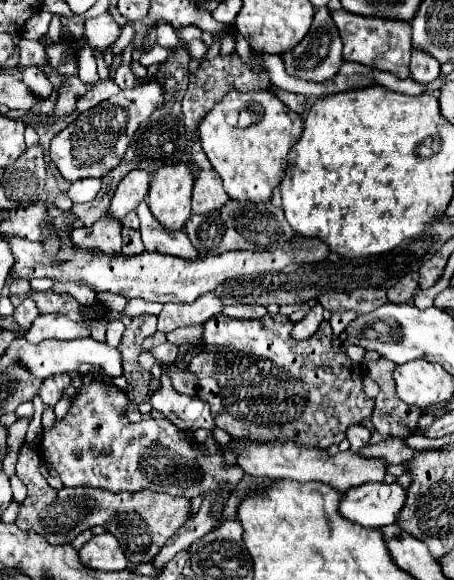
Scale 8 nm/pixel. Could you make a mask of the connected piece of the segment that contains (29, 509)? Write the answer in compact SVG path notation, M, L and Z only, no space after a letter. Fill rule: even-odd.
M24 444L20 450L20 458L16 464L16 476L28 486L28 496L20 504L20 512L16 518L18 528L28 528L42 534L48 544L62 546L70 544L80 532L104 526L110 534L114 534L126 558L132 564L150 562L158 550L172 538L172 534L186 524L188 516L192 514L190 498L186 496L170 496L170 494L156 494L156 492L108 492L102 488L52 488L46 478L40 474L40 456L36 446Z

